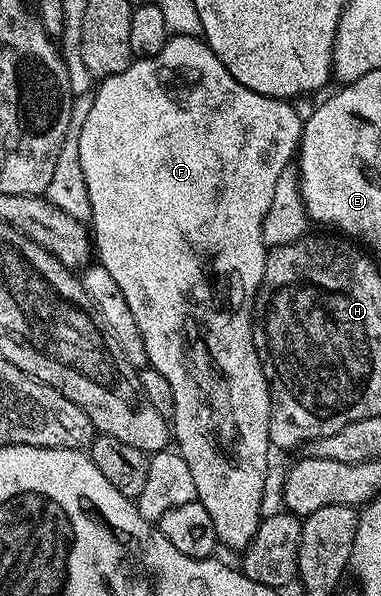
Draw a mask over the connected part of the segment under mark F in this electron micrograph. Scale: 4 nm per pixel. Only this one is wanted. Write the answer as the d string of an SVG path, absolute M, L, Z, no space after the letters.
M173 35L165 42L159 53L137 57L129 67L113 76L102 78L96 84L91 111L79 134L79 165L86 183L87 197L90 198L91 242L95 248L95 259L103 269L111 273L111 278L119 285L128 308L139 327L139 333L146 347L149 358L148 366L154 367L171 385L175 396L175 409L171 416L171 435L175 440L176 450L180 451L183 461L191 469L191 478L195 480L196 502L207 509L211 516L211 525L215 525L217 542L222 548L237 547L243 549L255 537L263 518L261 502L266 502L263 493L263 481L271 478L269 472L269 451L271 444L268 437L268 425L271 416L271 397L269 382L263 373L259 353L253 340L253 302L257 299L257 290L263 281L267 246L263 239L263 219L271 206L275 183L285 167L294 162L301 146L303 115L293 108L288 99L267 97L239 85L231 73L215 57L215 53L205 44L204 38L195 35Z

